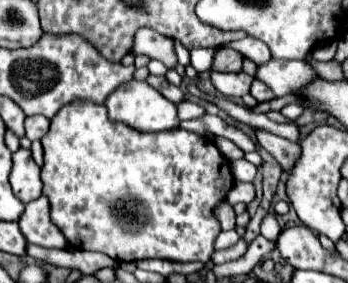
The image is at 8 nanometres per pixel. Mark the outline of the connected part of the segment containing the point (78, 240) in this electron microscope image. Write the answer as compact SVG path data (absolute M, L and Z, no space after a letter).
M103 104L99 106L63 106L59 114L51 120L51 130L47 132L47 138L41 140L43 144L43 168L41 168L41 180L43 180L43 196L49 198L51 204L51 222L63 232L67 242L77 248L77 250L93 250L93 252L103 252L111 256L117 262L137 262L145 258L165 258L165 260L175 260L175 262L203 262L207 264L213 254L213 242L217 234L221 232L219 222L213 216L213 208L227 198L231 186L233 186L233 176L229 180L229 170L225 166L225 158L217 150L213 142L207 138L187 132L187 130L165 130L159 134L139 134L137 130L127 130L127 126L119 126L113 122L107 122L107 112L103 110Z

